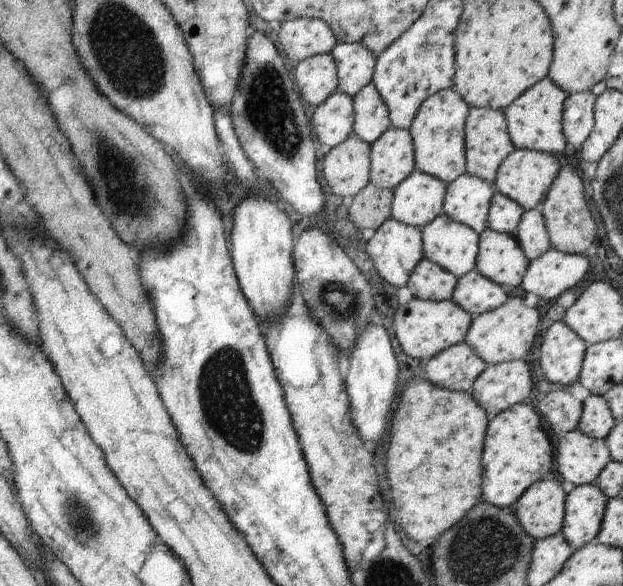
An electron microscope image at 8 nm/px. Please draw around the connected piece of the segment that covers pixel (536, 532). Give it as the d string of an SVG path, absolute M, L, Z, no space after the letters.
M551 476L532 483L512 506L523 529L540 540L562 530L566 497L561 484Z

